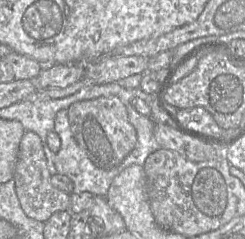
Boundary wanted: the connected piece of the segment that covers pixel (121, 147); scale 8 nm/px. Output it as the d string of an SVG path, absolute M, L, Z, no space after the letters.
M99 97L71 104L68 120L71 131L80 148L90 161L102 170L120 165L135 148L137 134L128 118L126 106L117 97Z

